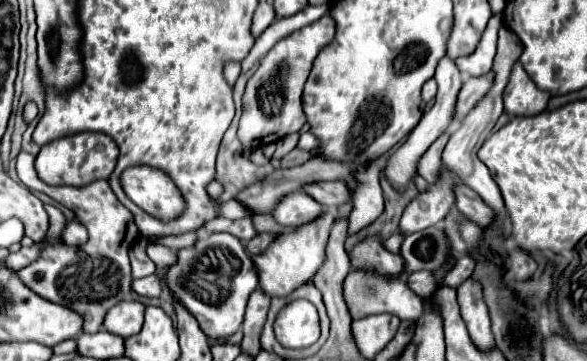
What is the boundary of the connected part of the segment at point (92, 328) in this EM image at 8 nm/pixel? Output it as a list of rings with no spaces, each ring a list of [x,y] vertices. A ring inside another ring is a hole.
[[[20,151],[16,159],[16,171],[26,187],[48,193],[54,201],[72,209],[76,213],[76,219],[82,221],[82,225],[86,227],[89,236],[88,241],[80,247],[70,247],[62,243],[54,245],[54,249],[46,249],[46,253],[42,253],[38,261],[16,271],[18,279],[36,295],[78,311],[84,317],[84,333],[100,331],[106,311],[116,303],[128,299],[132,293],[128,249],[140,235],[134,225],[132,213],[118,201],[108,181],[94,181],[82,187],[49,186],[42,183],[32,165],[32,155],[26,151]]]

